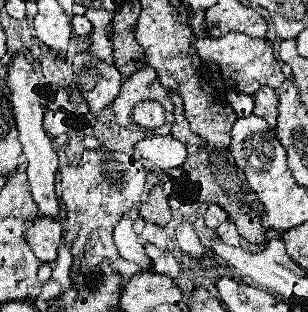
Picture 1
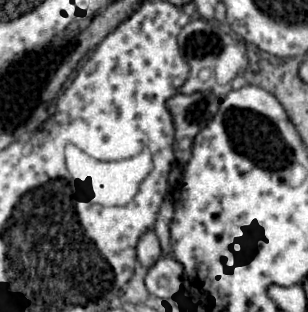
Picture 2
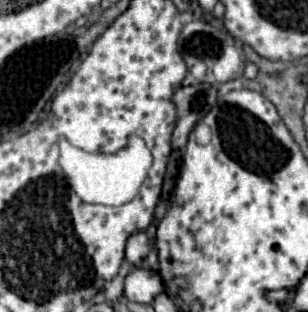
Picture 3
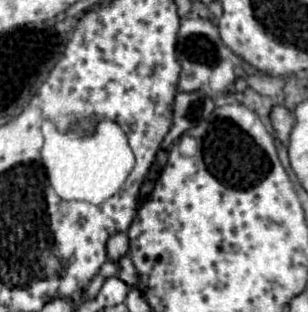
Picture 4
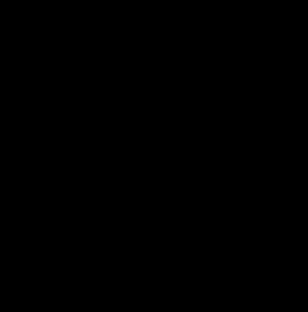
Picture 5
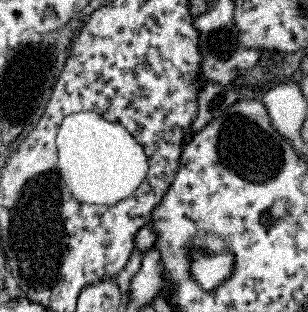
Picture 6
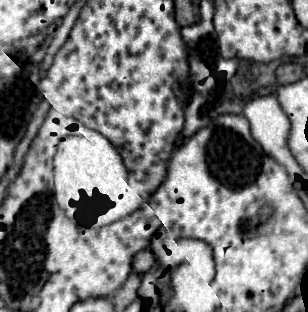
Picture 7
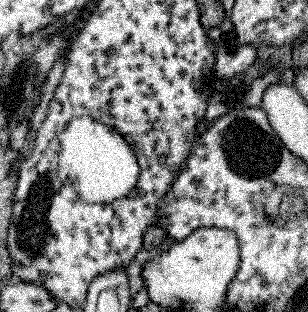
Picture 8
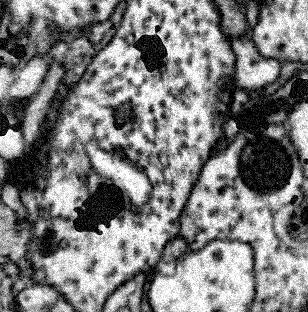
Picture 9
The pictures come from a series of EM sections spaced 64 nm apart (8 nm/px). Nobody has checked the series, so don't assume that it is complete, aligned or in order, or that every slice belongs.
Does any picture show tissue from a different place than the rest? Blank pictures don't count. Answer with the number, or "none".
1

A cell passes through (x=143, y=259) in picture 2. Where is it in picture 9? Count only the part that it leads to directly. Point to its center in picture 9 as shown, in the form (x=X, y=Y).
(x=177, y=248)

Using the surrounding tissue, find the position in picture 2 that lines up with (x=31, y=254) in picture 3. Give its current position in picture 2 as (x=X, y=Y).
(x=40, y=259)

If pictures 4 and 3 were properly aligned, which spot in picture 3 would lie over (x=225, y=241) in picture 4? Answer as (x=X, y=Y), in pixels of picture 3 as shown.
(x=250, y=231)

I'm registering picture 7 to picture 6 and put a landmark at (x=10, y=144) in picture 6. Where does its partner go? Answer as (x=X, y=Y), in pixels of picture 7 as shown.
(x=5, y=160)

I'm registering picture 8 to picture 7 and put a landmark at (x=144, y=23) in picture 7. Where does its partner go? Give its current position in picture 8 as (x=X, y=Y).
(x=167, y=22)

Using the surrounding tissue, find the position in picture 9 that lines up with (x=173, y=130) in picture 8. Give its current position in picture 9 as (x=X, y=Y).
(x=186, y=150)

